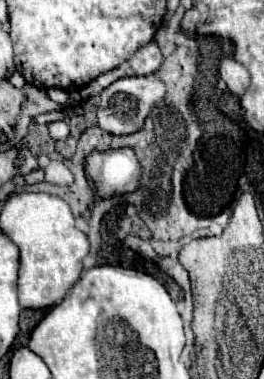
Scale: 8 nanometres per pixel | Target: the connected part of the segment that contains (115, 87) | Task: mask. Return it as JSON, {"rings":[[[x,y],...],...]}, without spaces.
{"rings":[[[145,75],[145,77],[125,77],[109,87],[105,87],[99,93],[99,105],[97,105],[97,117],[99,117],[99,127],[111,135],[131,135],[141,131],[145,125],[145,119],[153,111],[155,103],[165,99],[165,83],[157,79],[155,75]]]}

